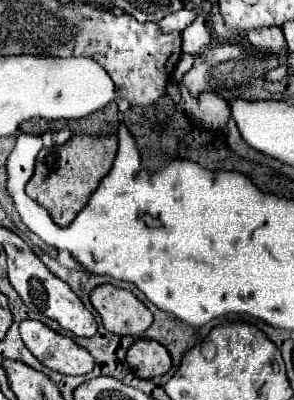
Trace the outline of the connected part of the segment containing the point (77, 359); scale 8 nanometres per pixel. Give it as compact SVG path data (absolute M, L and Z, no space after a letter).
M37 320L21 322L21 338L29 352L47 368L61 374L87 374L93 370L93 360L85 348L79 348L71 338L61 336Z

